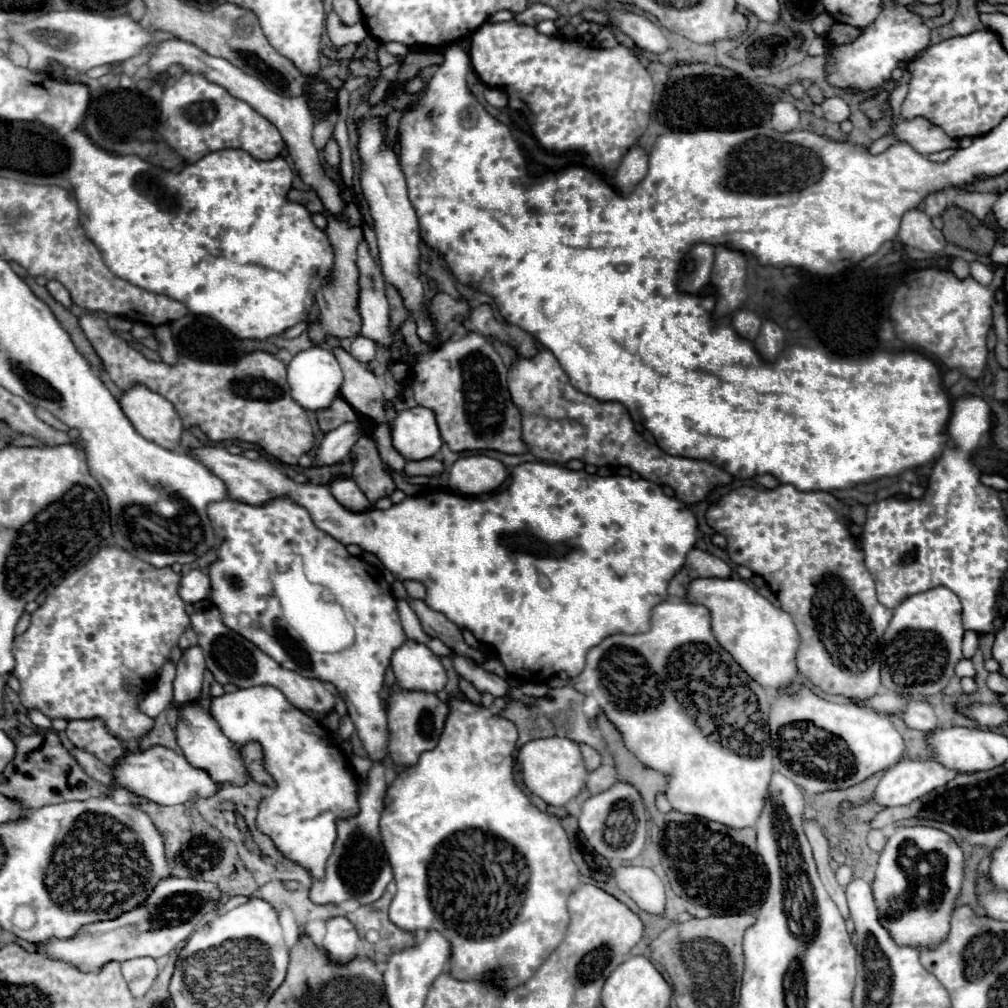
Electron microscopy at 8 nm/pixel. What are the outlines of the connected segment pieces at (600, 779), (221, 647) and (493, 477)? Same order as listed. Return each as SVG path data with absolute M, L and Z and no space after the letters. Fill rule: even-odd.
M602 765L588 775L586 787L592 795L596 795L596 793L602 793L604 789L610 789L616 781L618 781L618 773L616 773L614 765Z
M214 605L204 609L204 613L194 613L190 617L192 629L198 635L198 645L204 651L206 667L212 671L214 679L220 685L234 683L236 687L254 687L254 685L272 685L284 693L284 697L298 709L310 709L314 713L328 713L334 709L334 695L324 687L318 679L302 677L296 671L282 669L272 657L268 657L264 651L260 651L256 645L252 645L248 639L244 639L240 633L228 629L222 623L222 617Z
M466 455L450 467L448 487L458 495L480 495L498 489L508 477L506 467L486 455Z

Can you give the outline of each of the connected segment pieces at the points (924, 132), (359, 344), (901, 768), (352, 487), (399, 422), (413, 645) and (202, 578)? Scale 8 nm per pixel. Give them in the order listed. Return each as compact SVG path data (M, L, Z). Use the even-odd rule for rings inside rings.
M902 119L896 125L896 137L898 141L910 143L922 155L960 147L958 139L946 135L938 125L930 123L928 119L910 119L910 121Z
M356 337L352 341L352 349L350 349L350 355L360 361L360 363L370 363L376 355L376 343L368 337Z
M902 759L890 767L872 793L872 801L880 807L910 805L914 799L946 785L958 771L946 769L932 759Z
M338 479L330 485L332 495L344 505L344 509L352 513L362 513L364 509L372 509L372 503L364 497L364 493L358 489L358 485L352 479Z
M420 405L394 415L390 421L390 437L392 447L410 461L434 457L442 447L434 413Z
M410 639L394 651L392 669L398 687L408 691L438 693L446 685L446 669L440 663L440 657L426 645Z
M192 569L182 575L178 593L186 603L202 601L208 595L208 591L210 591L210 581L202 569Z

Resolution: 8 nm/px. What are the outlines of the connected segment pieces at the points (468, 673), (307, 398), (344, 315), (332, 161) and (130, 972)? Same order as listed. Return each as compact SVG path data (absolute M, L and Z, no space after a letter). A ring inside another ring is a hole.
M452 655L452 665L454 665L454 671L470 681L480 693L492 693L494 697L504 697L504 699L510 699L508 691L510 691L510 685L506 679L498 677L496 673L488 673L484 671L480 665L474 665L470 663L466 657L462 655Z
M310 347L302 353L298 353L292 363L288 365L288 383L292 387L292 397L294 401L308 409L308 411L322 411L322 409L328 409L332 405L332 401L340 395L340 387L342 387L342 369L336 361L336 357L322 349L322 347Z
M344 187L344 197L348 201L346 205L346 219L334 219L328 217L328 239L334 247L334 255L336 255L336 263L332 267L330 279L332 283L328 287L322 287L316 293L316 303L318 303L318 319L310 325L308 329L308 337L312 341L312 345L320 345L328 335L332 337L354 337L360 333L360 313L356 313L356 297L360 295L360 285L358 285L358 269L356 269L356 247L362 241L362 225L360 225L360 211L358 207L352 203L352 195L350 191Z
M330 139L326 143L326 147L324 147L324 159L332 167L338 167L340 165L340 149L338 149L338 143L334 139Z
M136 957L122 963L122 975L134 997L144 997L158 975L158 965L152 957Z

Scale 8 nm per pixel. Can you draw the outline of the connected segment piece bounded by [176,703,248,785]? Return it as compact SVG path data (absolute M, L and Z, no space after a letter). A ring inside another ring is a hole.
M190 703L190 705L184 705L180 709L180 721L178 721L178 727L176 727L176 739L178 739L178 745L180 745L182 753L184 753L184 757L188 759L188 763L196 765L196 769L204 769L212 777L212 781L216 781L218 785L222 785L222 783L246 785L248 773L246 773L244 759L240 755L240 747L234 745L220 731L220 727L212 719L212 715L200 703Z

